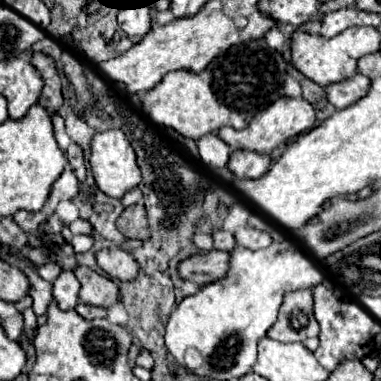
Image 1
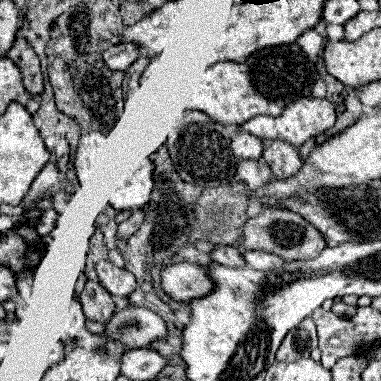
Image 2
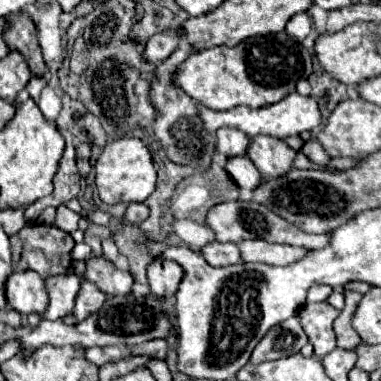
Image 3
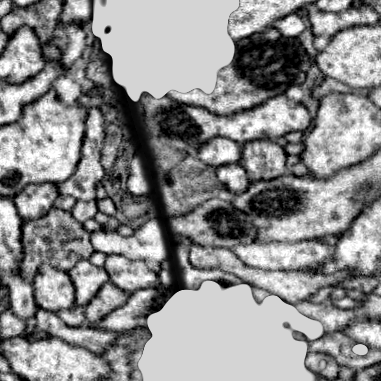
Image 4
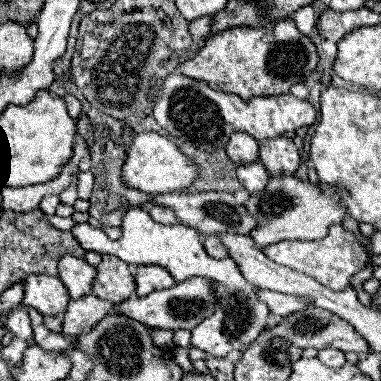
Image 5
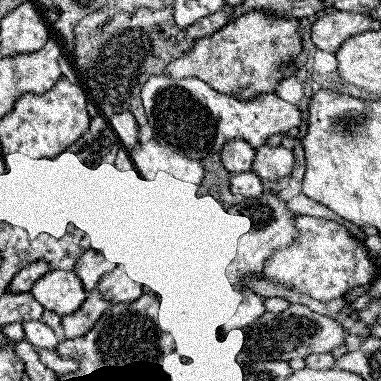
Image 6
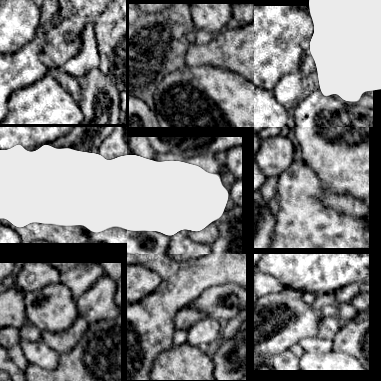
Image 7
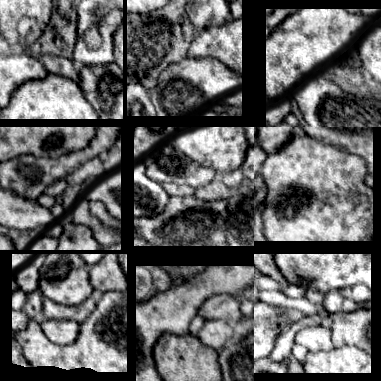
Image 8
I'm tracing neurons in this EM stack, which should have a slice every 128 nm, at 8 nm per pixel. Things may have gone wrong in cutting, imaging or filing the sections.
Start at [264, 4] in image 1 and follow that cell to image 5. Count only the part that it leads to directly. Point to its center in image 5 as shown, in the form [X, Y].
[342, 0]

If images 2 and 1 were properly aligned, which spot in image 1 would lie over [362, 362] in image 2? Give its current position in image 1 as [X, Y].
[361, 352]

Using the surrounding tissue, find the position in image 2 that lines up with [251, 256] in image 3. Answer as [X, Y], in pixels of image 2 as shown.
[271, 265]

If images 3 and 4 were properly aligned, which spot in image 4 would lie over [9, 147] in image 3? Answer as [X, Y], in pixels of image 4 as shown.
[22, 143]

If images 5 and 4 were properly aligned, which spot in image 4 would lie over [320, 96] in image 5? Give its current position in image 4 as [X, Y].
[312, 99]

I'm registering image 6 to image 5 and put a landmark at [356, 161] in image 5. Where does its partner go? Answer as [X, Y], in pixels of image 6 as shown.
[352, 163]

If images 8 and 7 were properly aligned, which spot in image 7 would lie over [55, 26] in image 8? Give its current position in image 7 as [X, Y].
[51, 22]

